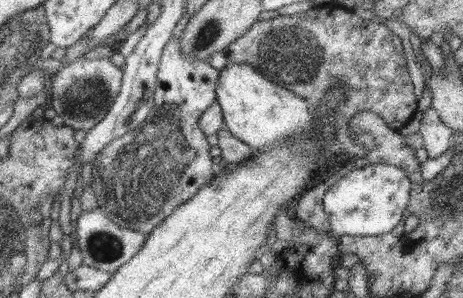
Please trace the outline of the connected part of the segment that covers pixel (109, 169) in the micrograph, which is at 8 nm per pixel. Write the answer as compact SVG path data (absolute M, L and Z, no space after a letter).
M172 36L164 44L156 73L156 88L153 106L148 116L134 129L109 142L91 161L91 182L97 207L102 209L108 220L118 226L149 234L177 206L196 194L196 190L210 182L215 172L212 157L208 153L206 135L198 126L200 114L216 99L214 86L218 70L208 62L184 58L180 54L180 36Z

